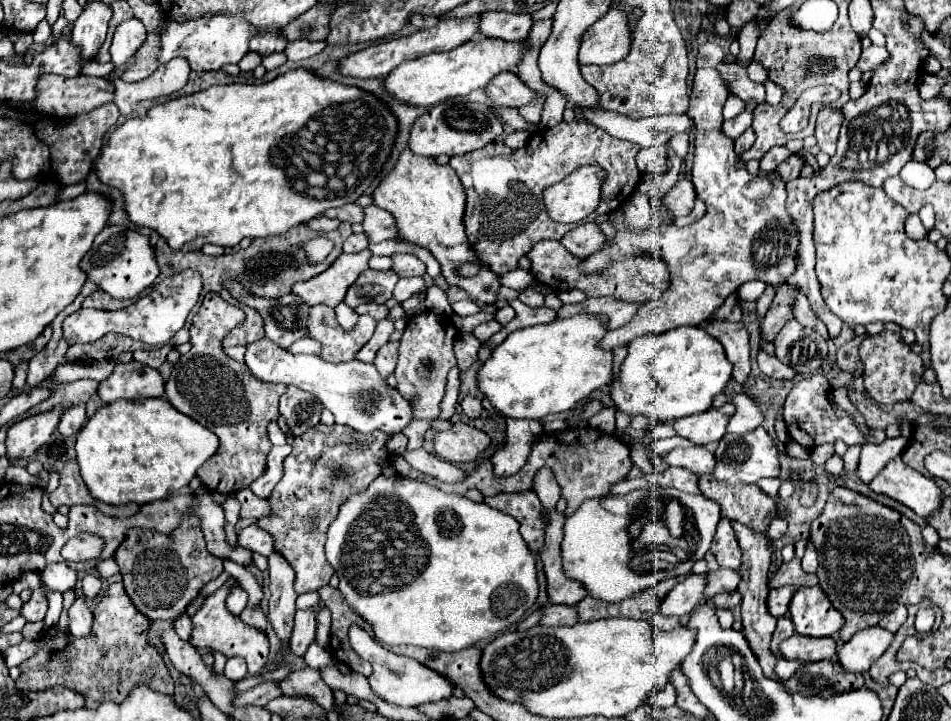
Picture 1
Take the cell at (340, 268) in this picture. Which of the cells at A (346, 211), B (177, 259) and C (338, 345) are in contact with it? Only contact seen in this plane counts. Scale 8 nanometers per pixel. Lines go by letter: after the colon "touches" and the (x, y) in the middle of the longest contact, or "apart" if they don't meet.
A: apart
B: touches (316, 274)
C: touches (324, 305)

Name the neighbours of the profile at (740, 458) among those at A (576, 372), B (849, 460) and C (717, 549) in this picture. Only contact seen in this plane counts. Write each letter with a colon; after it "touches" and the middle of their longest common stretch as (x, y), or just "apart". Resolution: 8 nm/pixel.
A: apart
B: apart
C: apart

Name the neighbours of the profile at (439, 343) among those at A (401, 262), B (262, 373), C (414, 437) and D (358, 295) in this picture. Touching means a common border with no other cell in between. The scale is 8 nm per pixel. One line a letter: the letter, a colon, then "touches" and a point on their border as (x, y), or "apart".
A: apart
B: touches (407, 400)
C: touches (422, 419)
D: apart

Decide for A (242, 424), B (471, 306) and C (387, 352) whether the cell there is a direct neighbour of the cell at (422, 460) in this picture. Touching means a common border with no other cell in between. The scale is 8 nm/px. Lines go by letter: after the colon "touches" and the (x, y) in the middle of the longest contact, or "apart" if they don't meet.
A: apart
B: apart
C: apart

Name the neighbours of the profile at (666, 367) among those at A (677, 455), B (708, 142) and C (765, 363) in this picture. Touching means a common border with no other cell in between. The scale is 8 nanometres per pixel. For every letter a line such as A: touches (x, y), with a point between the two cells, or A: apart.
A: apart
B: touches (662, 333)
C: apart

